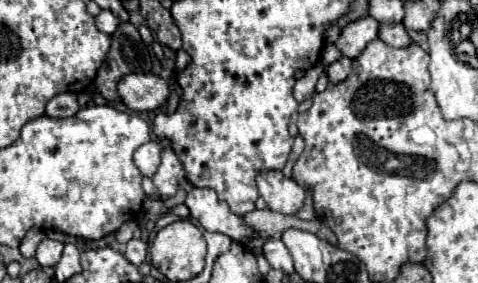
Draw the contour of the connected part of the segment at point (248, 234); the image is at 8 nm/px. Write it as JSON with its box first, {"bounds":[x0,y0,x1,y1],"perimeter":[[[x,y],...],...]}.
{"bounds":[186,187,258,241],"perimeter":[[[194,187],[186,197],[186,205],[190,209],[190,215],[208,231],[224,233],[234,241],[258,237],[258,233],[244,223],[244,217],[232,213],[228,203],[220,201],[216,191],[210,187]]]}

